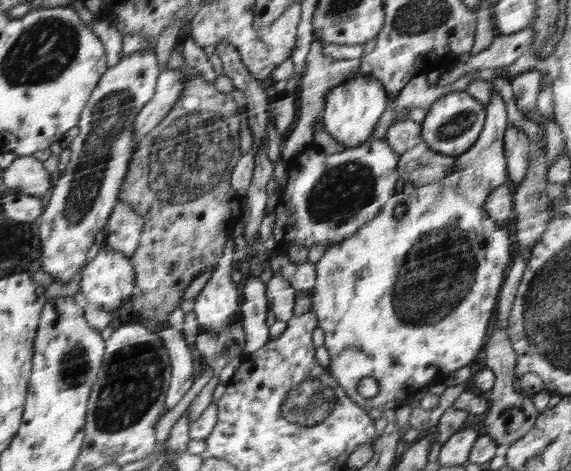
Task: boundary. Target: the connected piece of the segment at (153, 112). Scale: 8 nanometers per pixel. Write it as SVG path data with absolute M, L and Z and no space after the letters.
M163 70L160 73L155 97L141 110L140 118L137 119L137 142L141 143L141 138L155 129L165 115L176 106L187 88L187 76L182 71Z

